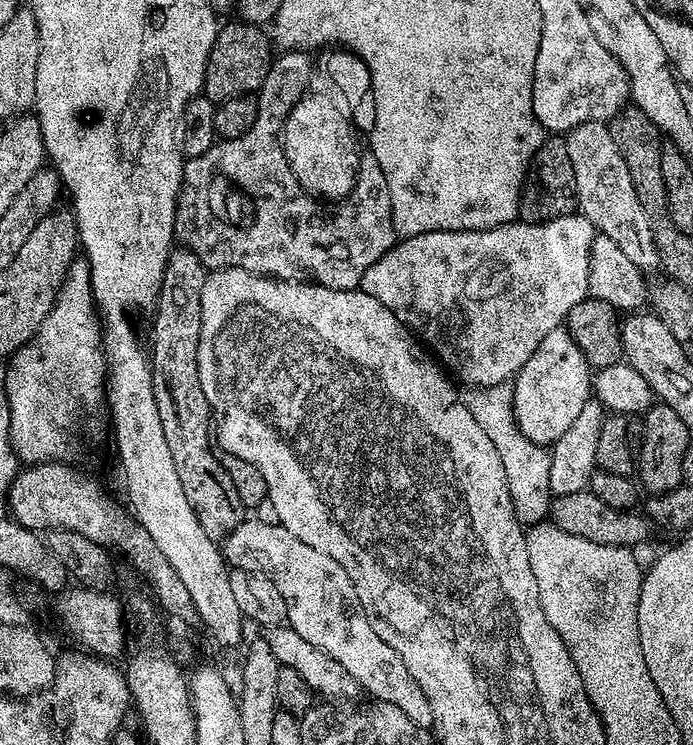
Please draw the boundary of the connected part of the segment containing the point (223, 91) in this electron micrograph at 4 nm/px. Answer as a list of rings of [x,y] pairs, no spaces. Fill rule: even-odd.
[[[235,22],[219,29],[216,41],[210,50],[210,58],[204,75],[203,95],[213,104],[224,104],[230,98],[238,98],[259,93],[264,84],[266,74],[272,68],[274,61],[273,41],[263,27],[255,24]],[[269,40],[269,41],[268,41]]]

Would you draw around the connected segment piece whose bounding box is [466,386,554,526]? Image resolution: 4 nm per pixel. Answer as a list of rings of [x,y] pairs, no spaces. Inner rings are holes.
[[[508,386],[483,388],[473,391],[472,397],[467,397],[466,403],[474,422],[478,422],[478,426],[482,426],[482,430],[486,430],[486,438],[490,438],[490,442],[494,442],[494,446],[498,446],[498,454],[502,454],[502,466],[506,466],[506,478],[510,486],[510,498],[514,502],[514,514],[519,518],[521,525],[529,526],[528,524],[540,524],[544,519],[546,521],[549,519],[550,505],[554,500],[552,492],[548,488],[552,457],[547,447],[528,443],[517,430],[512,409],[512,391],[513,389]]]

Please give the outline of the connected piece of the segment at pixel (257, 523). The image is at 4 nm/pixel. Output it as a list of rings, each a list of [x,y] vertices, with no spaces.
[[[245,519],[228,537],[222,541],[222,551],[229,569],[241,568],[244,574],[265,572],[276,595],[284,599],[287,627],[293,628],[310,646],[318,646],[338,666],[346,669],[346,674],[354,678],[365,693],[372,695],[373,701],[381,700],[396,706],[406,718],[420,727],[431,729],[432,711],[426,694],[414,682],[406,670],[402,658],[374,634],[374,626],[358,602],[358,594],[342,566],[326,554],[318,554],[314,546],[298,542],[279,523],[267,524],[264,520]]]

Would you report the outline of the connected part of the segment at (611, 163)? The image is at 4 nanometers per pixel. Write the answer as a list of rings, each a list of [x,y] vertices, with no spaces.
[[[597,122],[583,124],[567,133],[566,143],[580,199],[579,211],[596,227],[597,233],[610,238],[610,242],[614,242],[614,246],[618,246],[618,250],[622,250],[640,272],[651,274],[660,268],[652,223],[646,210],[642,210],[642,202],[638,202],[617,137],[613,129],[611,132],[608,128],[611,127],[607,123]]]

